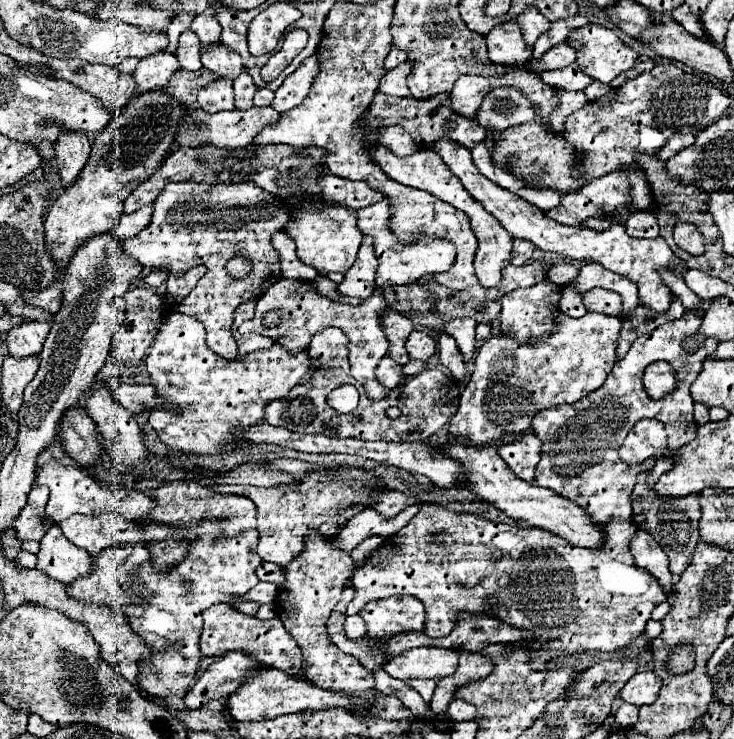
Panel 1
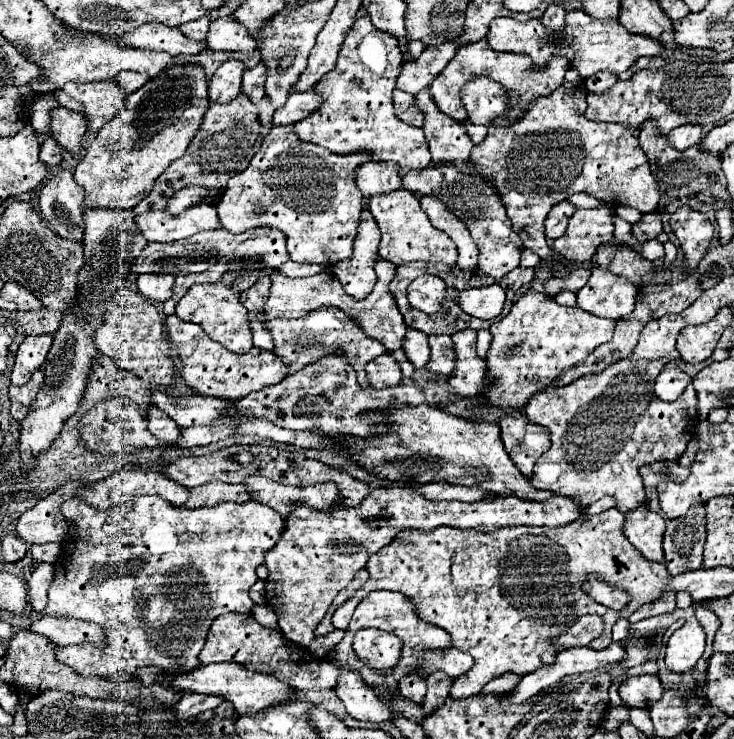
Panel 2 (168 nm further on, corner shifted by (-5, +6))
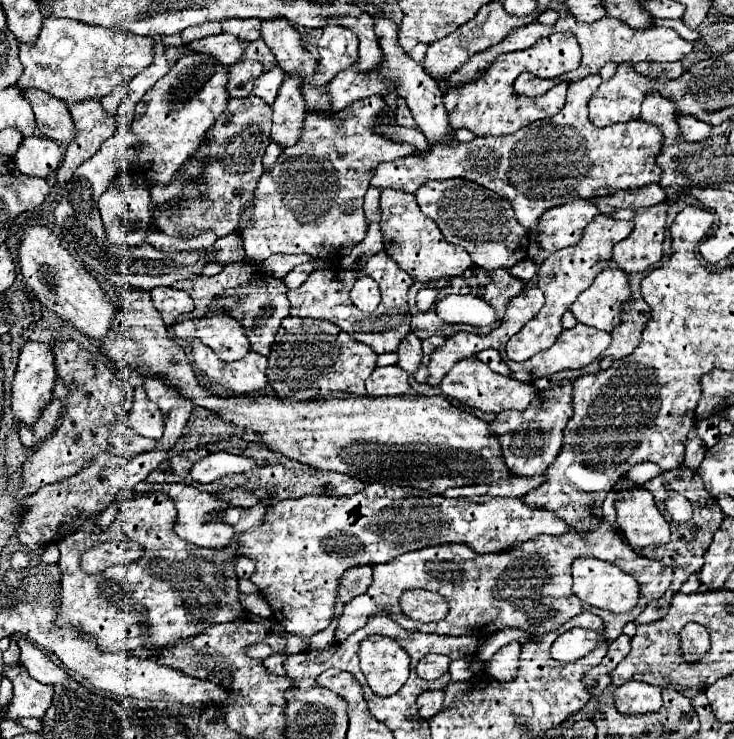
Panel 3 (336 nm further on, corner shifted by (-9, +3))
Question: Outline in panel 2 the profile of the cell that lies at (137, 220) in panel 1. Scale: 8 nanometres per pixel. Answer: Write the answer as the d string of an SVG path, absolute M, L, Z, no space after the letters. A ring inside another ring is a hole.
M197 204L179 216L171 216L163 210L145 212L135 216L135 224L149 242L171 242L189 238L203 230L213 230L219 226L219 218L215 206Z

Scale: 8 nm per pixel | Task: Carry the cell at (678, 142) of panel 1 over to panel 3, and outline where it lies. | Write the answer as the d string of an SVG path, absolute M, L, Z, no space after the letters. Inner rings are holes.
M681 115L679 127L681 127L681 133L685 135L687 141L705 141L711 135L711 125L703 123L691 115Z

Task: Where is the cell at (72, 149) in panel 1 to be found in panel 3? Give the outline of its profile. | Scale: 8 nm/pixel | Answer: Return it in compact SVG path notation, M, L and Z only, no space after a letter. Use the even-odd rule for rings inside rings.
M21 89L21 95L31 103L37 129L45 137L57 143L69 143L73 139L73 119L61 99L37 89Z

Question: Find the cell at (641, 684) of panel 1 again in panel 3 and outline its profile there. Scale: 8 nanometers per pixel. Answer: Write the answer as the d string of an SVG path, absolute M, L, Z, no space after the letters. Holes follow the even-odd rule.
M629 681L613 691L615 709L623 715L657 713L663 705L661 687L645 685L641 681Z

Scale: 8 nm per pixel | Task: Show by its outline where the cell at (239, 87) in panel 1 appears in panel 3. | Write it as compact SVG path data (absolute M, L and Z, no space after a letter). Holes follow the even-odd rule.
M277 65L273 69L269 69L267 73L263 73L257 81L255 81L255 87L253 87L253 95L259 95L265 103L273 103L275 97L277 97L277 91L281 87L285 79L285 71Z

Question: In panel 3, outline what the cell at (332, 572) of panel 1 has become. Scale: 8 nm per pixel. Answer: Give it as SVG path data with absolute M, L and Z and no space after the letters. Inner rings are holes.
M367 485L363 491L349 497L301 497L287 499L271 505L265 513L265 521L239 537L241 555L255 561L255 573L251 583L267 599L273 609L273 619L285 627L287 633L299 637L313 637L323 631L333 619L333 603L337 593L337 577L355 565L373 565L391 561L407 551L443 545L465 543L477 553L503 553L519 547L521 543L535 539L537 535L563 535L569 527L559 517L545 509L529 509L523 499L491 499L487 503L473 503L467 499L447 499L443 495L431 495L415 491L413 487L397 485Z

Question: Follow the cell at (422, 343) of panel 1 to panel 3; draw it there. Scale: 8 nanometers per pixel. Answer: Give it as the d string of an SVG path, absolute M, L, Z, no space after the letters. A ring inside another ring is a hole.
M409 333L409 335L401 341L401 345L399 345L399 349L397 349L397 355L399 355L397 365L399 365L403 371L407 371L407 373L415 373L417 367L419 367L419 363L421 363L421 359L423 359L419 337L413 335L413 333Z

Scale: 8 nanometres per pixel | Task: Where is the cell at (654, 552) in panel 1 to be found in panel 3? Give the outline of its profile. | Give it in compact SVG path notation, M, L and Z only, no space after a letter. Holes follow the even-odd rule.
M627 481L615 509L619 529L631 547L669 543L669 523L657 509L653 495L641 485Z

